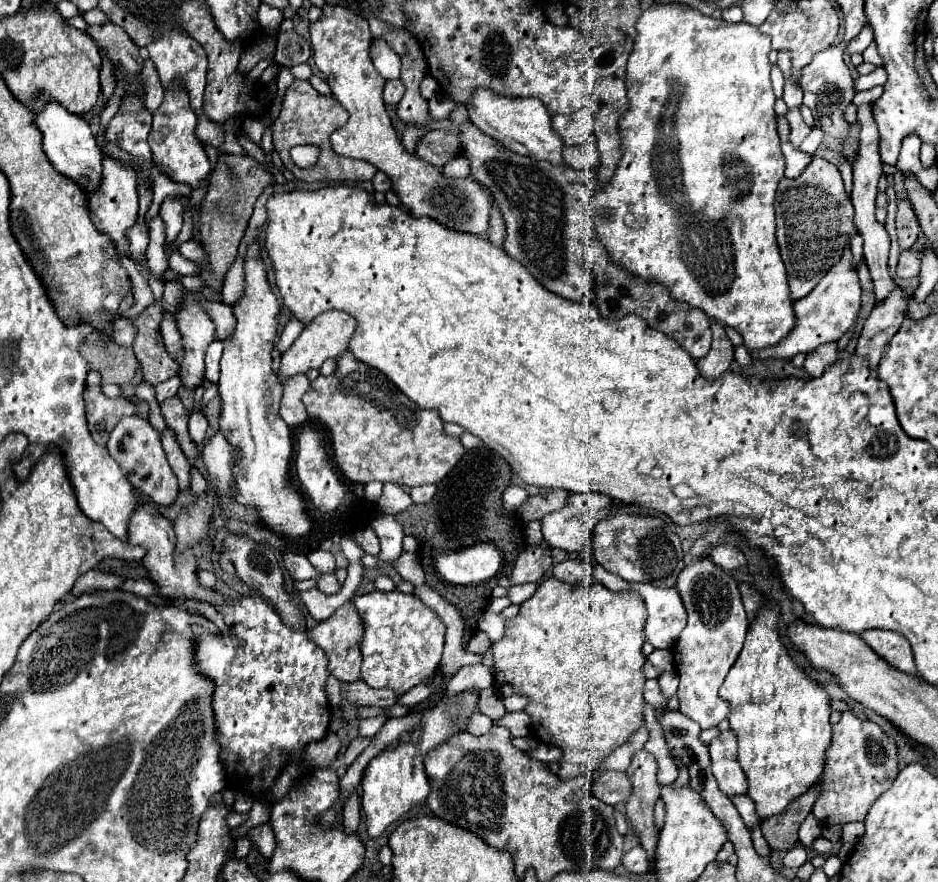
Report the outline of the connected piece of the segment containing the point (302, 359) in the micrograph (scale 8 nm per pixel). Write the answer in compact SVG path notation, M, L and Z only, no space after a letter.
M337 309L327 311L319 317L315 317L311 323L307 323L303 327L301 335L295 339L295 343L289 347L289 351L283 355L281 369L279 369L281 383L285 383L285 379L291 377L291 375L305 373L307 369L319 369L327 359L337 359L343 351L347 351L349 341L355 333L355 327L357 327L355 317L351 317L349 313L337 311Z

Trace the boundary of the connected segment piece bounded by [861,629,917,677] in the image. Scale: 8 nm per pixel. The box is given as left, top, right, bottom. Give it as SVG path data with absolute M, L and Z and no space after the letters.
M869 629L869 631L863 631L861 637L891 667L917 677L917 667L913 661L911 645L901 633L885 631L885 629Z

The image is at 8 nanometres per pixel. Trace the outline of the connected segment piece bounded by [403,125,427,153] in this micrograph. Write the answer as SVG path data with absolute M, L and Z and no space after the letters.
M407 125L405 133L403 133L403 145L405 145L405 149L409 149L411 153L415 153L417 139L421 139L423 135L427 135L427 129L421 129L421 127L415 127L415 125Z

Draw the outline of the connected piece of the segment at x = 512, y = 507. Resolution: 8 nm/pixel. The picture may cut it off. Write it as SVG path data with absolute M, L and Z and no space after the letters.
M515 485L507 487L505 493L503 493L503 509L505 509L505 513L517 513L517 509L525 503L527 497L529 495L527 495L527 491L523 487L515 487Z

